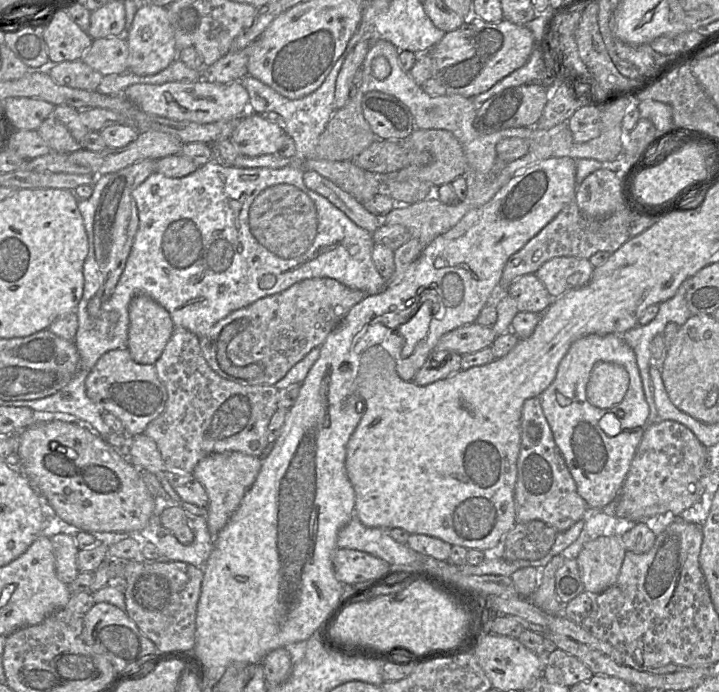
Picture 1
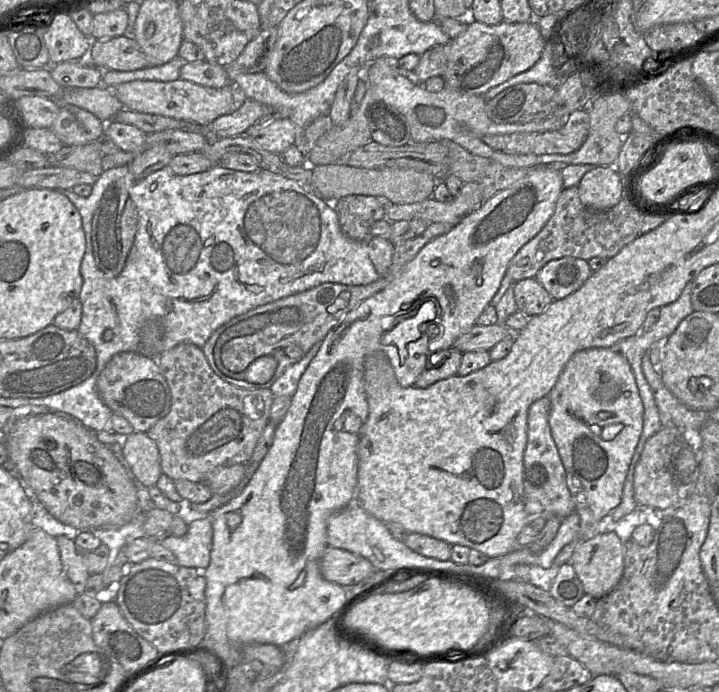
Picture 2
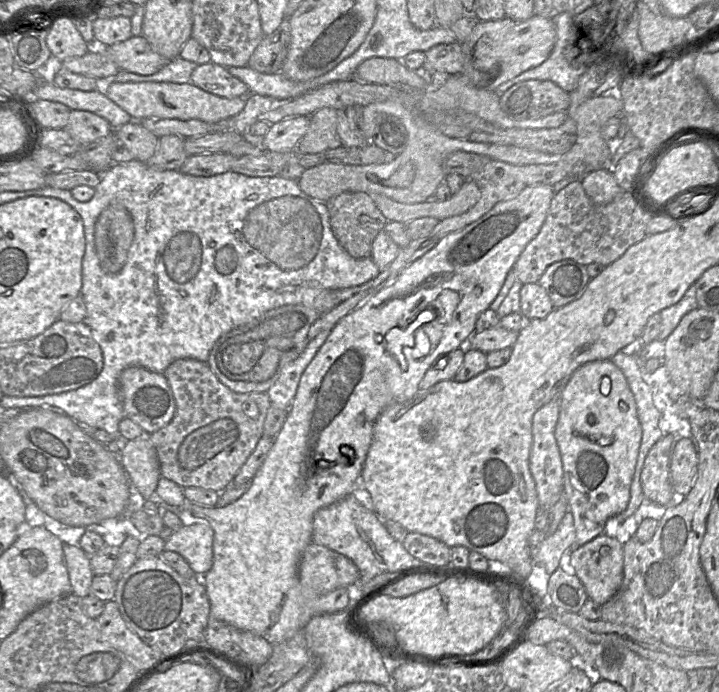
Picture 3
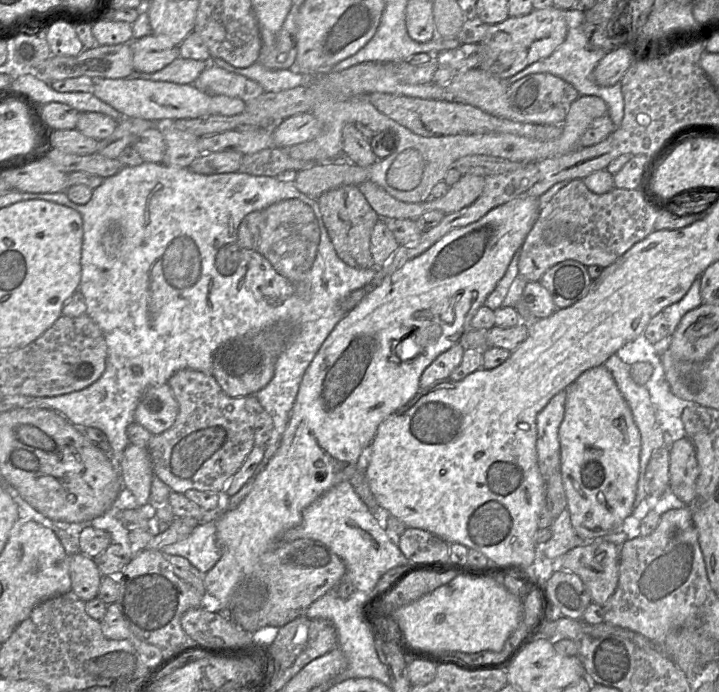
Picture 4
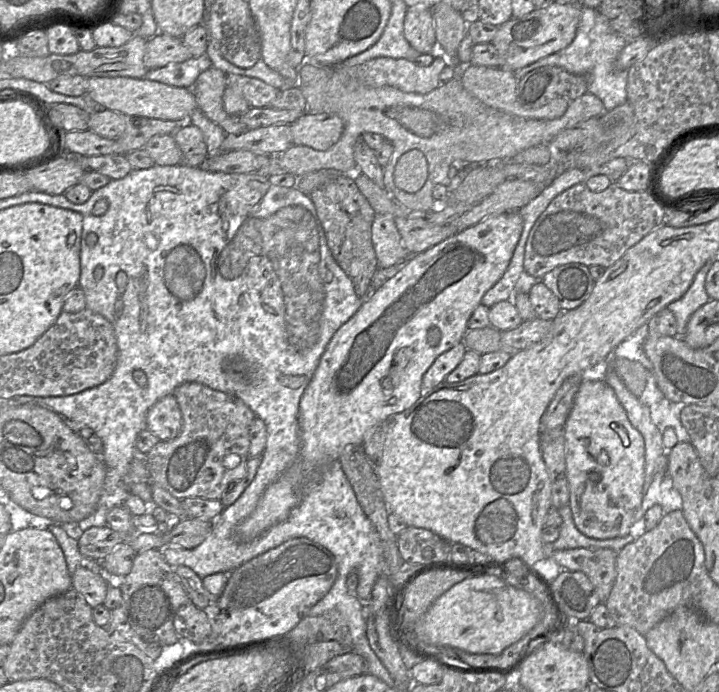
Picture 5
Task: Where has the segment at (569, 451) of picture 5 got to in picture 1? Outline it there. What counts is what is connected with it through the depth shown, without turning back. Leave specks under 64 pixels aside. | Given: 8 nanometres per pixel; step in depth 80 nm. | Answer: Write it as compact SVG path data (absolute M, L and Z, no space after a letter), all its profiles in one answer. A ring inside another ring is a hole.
M589 335L575 341L560 361L552 383L538 396L554 441L576 483L577 492L590 511L602 510L618 497L648 426L649 407L636 357L621 336ZM598 362L620 365L629 376L629 386L623 400L607 409L593 406L586 396L591 371ZM608 413L615 414L621 423L621 432L613 437L608 436L601 427L601 420Z

